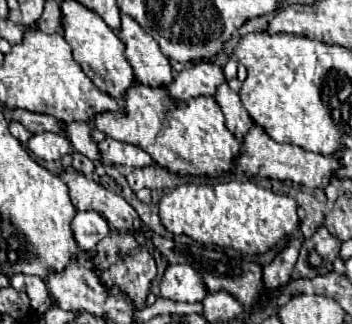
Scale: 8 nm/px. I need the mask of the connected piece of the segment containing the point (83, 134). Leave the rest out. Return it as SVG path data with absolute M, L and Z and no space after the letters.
M70 122L70 124L62 124L66 130L66 136L70 138L72 146L76 152L88 156L90 160L100 160L100 152L96 142L90 138L90 126L84 122Z

